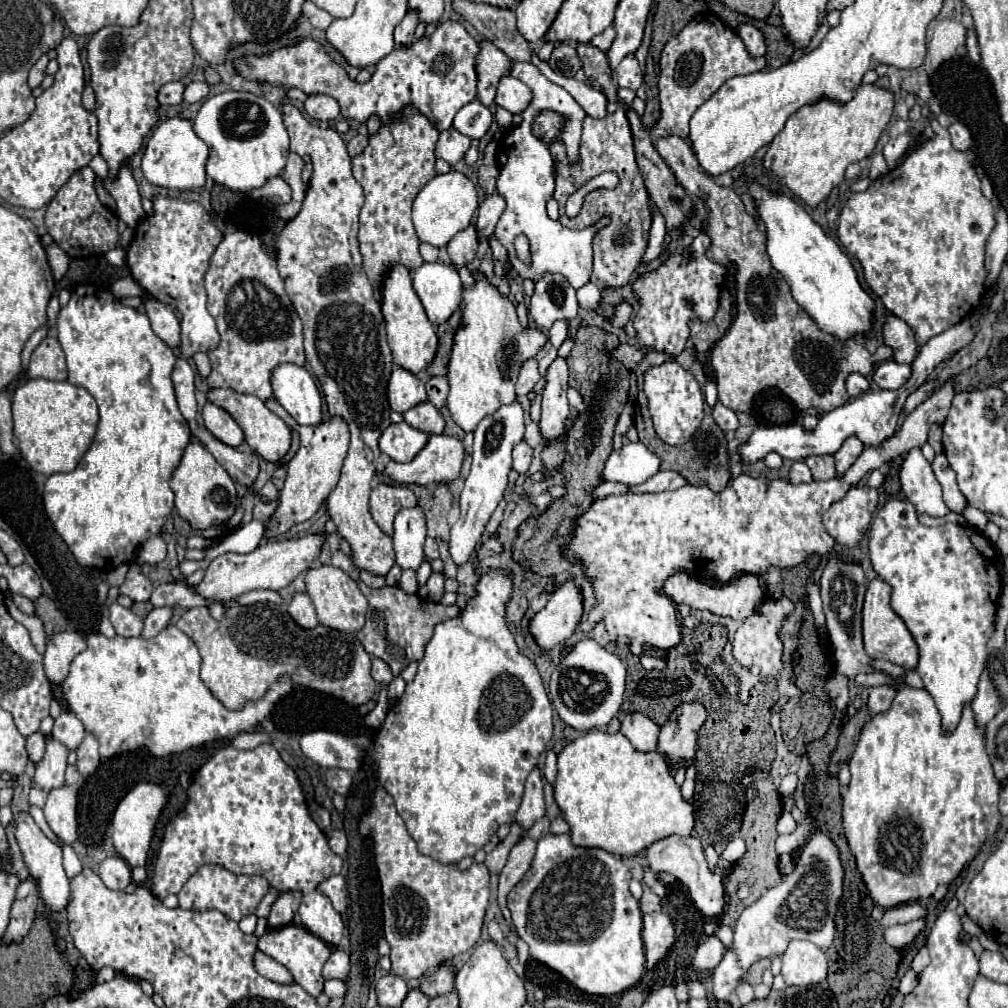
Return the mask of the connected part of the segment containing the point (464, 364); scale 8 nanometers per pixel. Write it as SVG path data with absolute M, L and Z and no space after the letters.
M477 269L471 271L475 283L473 287L463 287L463 299L461 299L461 327L455 333L453 347L449 353L449 363L447 363L447 381L449 381L449 395L447 395L447 409L453 417L453 421L463 429L463 431L475 431L477 423L485 417L491 415L499 409L503 403L515 401L515 383L517 375L521 371L521 365L529 359L533 359L547 343L547 335L535 327L523 329L515 311L515 305L499 293L495 285L491 285L485 275Z

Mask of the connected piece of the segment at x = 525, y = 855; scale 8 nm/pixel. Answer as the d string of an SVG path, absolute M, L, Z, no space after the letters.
M525 835L519 843L513 845L513 849L509 851L505 867L499 873L499 907L501 907L503 917L505 917L507 923L509 923L509 911L505 907L505 897L527 873L531 861L533 861L533 855L535 855L535 845L537 843L531 837Z

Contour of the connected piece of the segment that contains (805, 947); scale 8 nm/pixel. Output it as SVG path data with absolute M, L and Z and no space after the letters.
M791 941L787 951L783 953L781 975L787 985L817 985L827 979L827 957L811 941Z

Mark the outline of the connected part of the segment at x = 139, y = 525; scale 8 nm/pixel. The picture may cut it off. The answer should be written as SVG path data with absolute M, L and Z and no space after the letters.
M91 285L73 289L71 299L67 307L61 309L57 321L59 343L67 355L67 381L85 387L95 397L99 407L97 433L75 471L57 473L47 479L43 503L47 517L79 565L109 571L121 563L131 563L137 547L149 537L161 533L161 527L173 509L169 477L189 443L191 431L175 401L175 389L171 383L175 355L171 347L153 333L147 313L121 305L109 289L97 292Z

